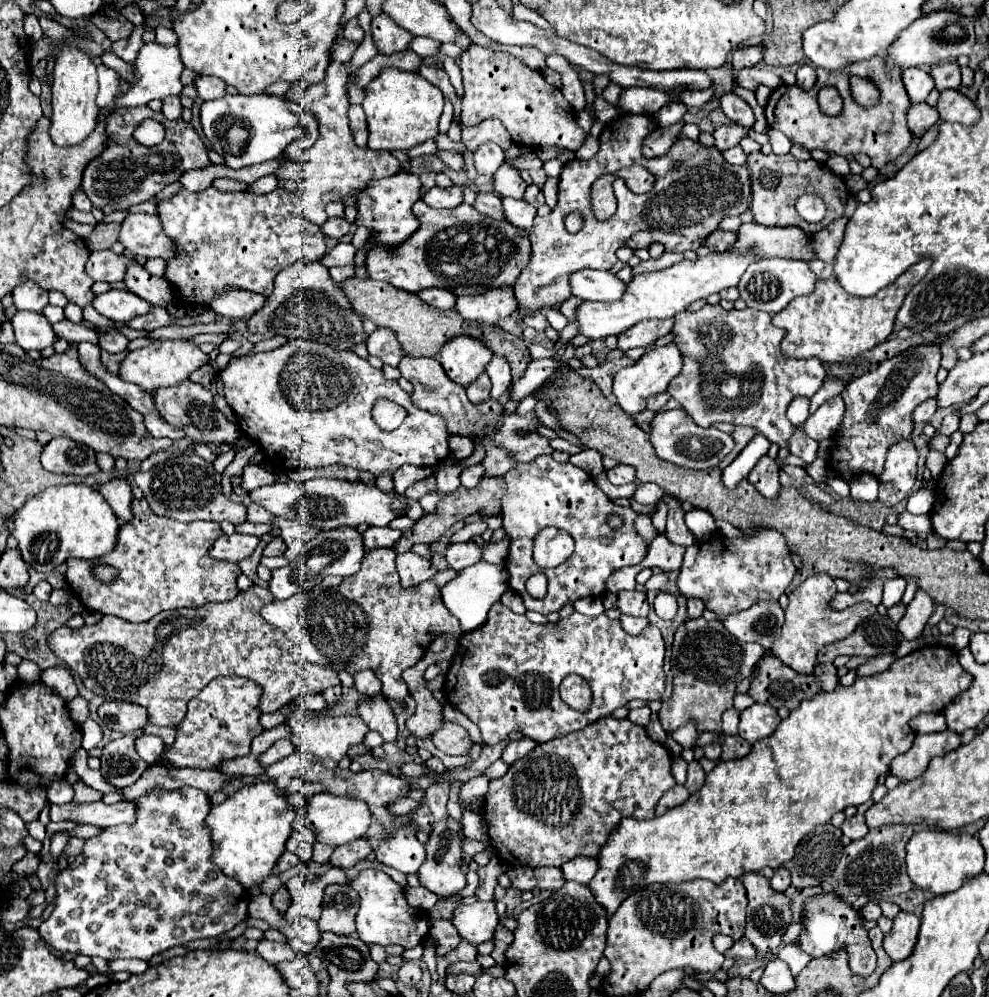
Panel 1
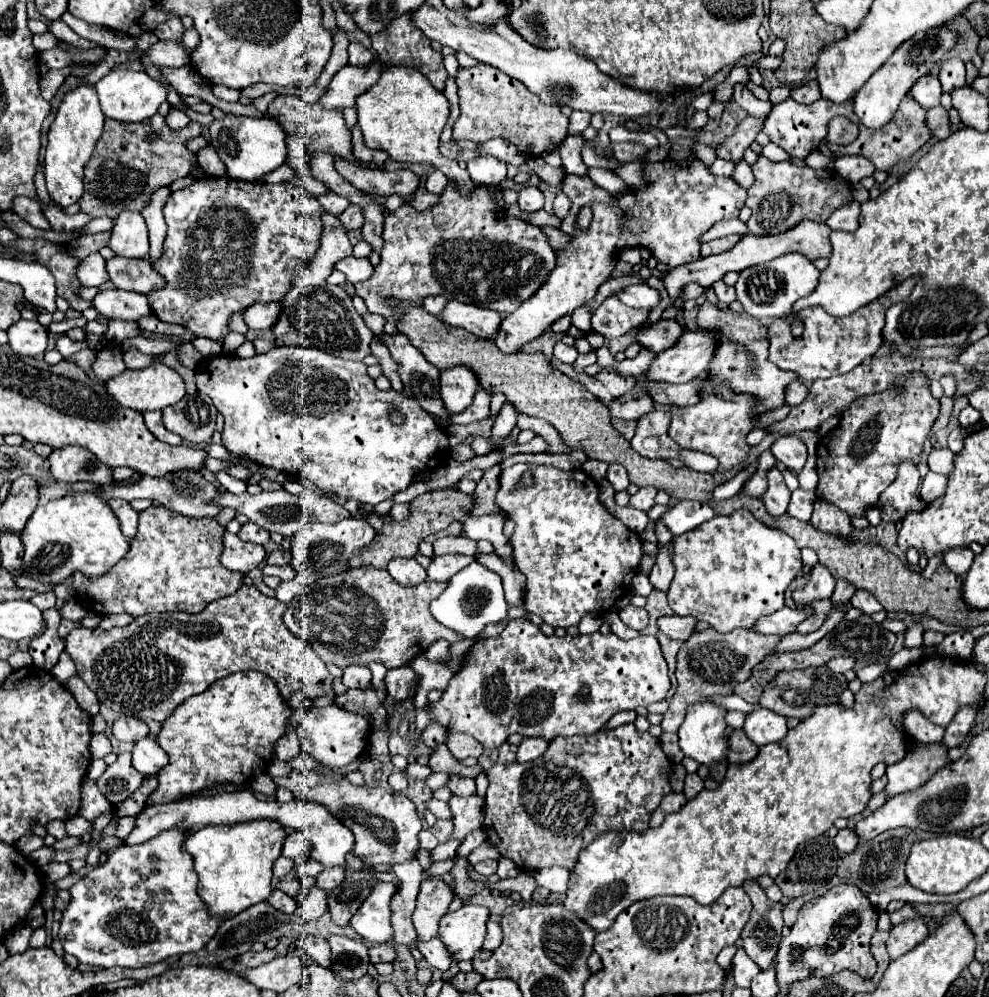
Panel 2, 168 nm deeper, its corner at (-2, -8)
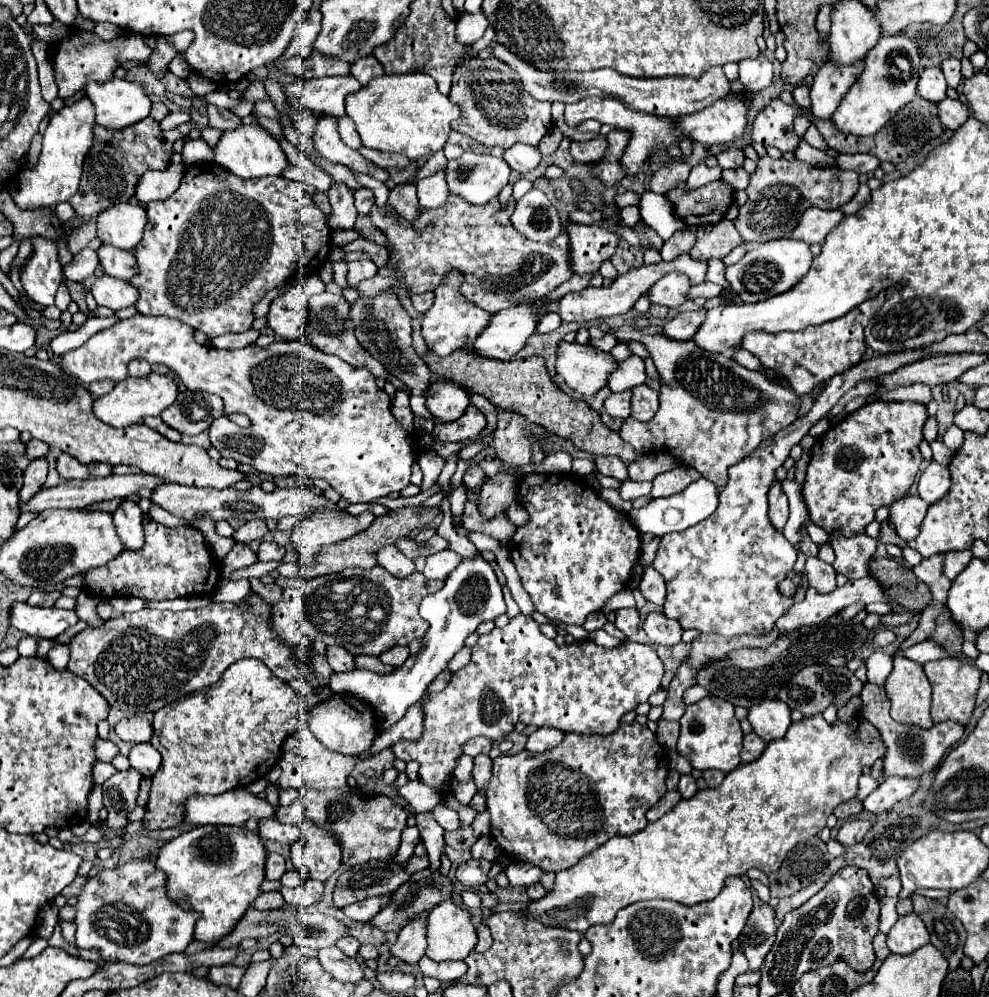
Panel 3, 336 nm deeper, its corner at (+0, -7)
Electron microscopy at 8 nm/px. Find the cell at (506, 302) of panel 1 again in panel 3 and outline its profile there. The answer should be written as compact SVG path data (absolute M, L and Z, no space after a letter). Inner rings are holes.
M452 269L444 281L434 289L436 293L436 299L434 299L434 305L424 313L422 317L422 337L428 345L430 351L434 351L438 357L446 357L450 353L454 353L456 349L464 349L468 345L472 345L472 341L480 335L480 331L488 325L490 321L490 315L480 309L478 305L470 303L462 293L460 293L460 283L458 279L462 279L462 275Z

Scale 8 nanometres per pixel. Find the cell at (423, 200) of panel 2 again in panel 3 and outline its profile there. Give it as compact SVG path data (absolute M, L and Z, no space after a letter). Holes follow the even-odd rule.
M402 183L402 185L396 185L394 189L390 189L388 205L396 213L400 213L402 219L414 221L420 215L422 207L416 203L418 203L418 197L416 197L416 185L414 183Z

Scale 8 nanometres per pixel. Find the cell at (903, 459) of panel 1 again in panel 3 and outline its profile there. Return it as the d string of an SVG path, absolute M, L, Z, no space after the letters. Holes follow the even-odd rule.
M902 497L890 505L890 523L894 525L900 539L910 541L920 533L920 525L924 521L928 503L920 497Z

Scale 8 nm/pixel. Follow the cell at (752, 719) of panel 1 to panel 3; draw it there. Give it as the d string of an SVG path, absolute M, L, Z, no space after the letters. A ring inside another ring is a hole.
M768 699L762 703L756 703L750 713L748 721L754 727L754 733L762 737L766 743L780 739L786 735L790 727L790 707L780 699Z

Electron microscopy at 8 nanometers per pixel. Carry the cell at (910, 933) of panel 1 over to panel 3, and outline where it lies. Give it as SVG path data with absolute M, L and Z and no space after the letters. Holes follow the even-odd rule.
M916 913L898 917L896 925L888 933L888 947L892 953L914 953L922 945L930 941L930 935L922 923L922 919Z

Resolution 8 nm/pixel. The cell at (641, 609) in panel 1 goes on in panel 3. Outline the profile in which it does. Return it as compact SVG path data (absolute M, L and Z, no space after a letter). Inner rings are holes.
M618 609L616 611L616 623L614 623L626 637L632 637L638 631L640 617L636 609Z

